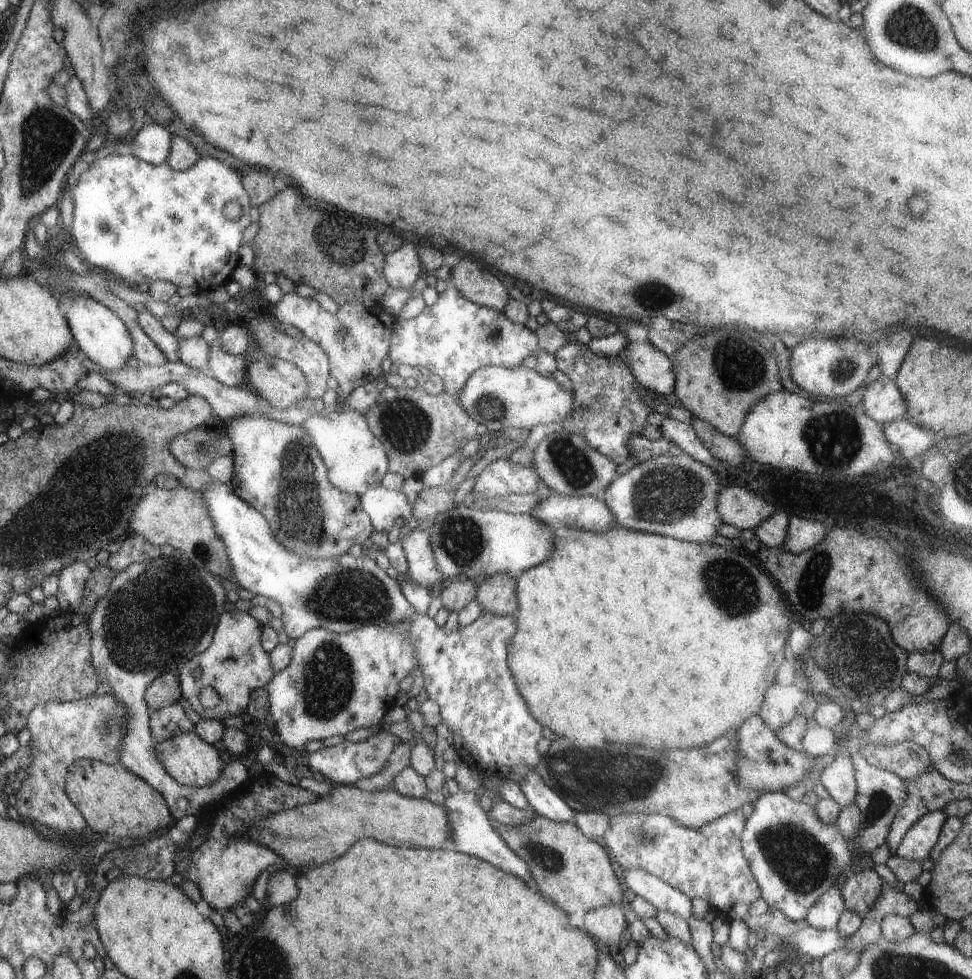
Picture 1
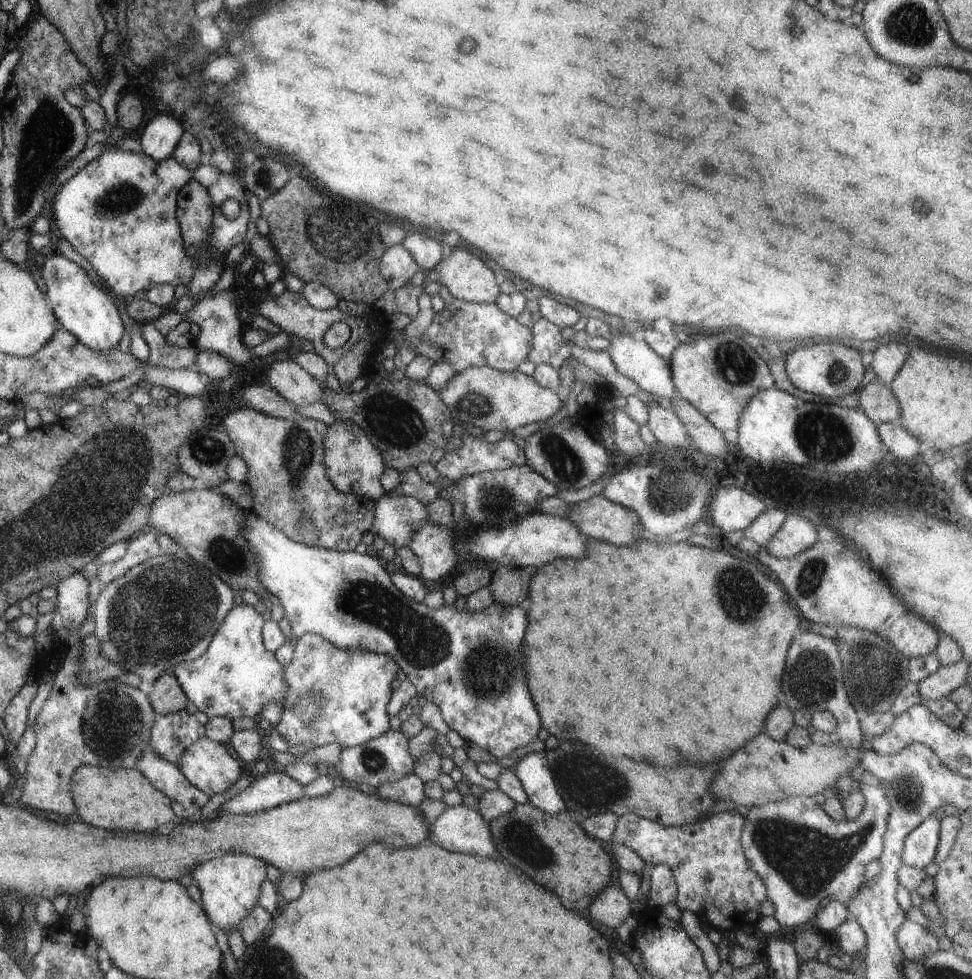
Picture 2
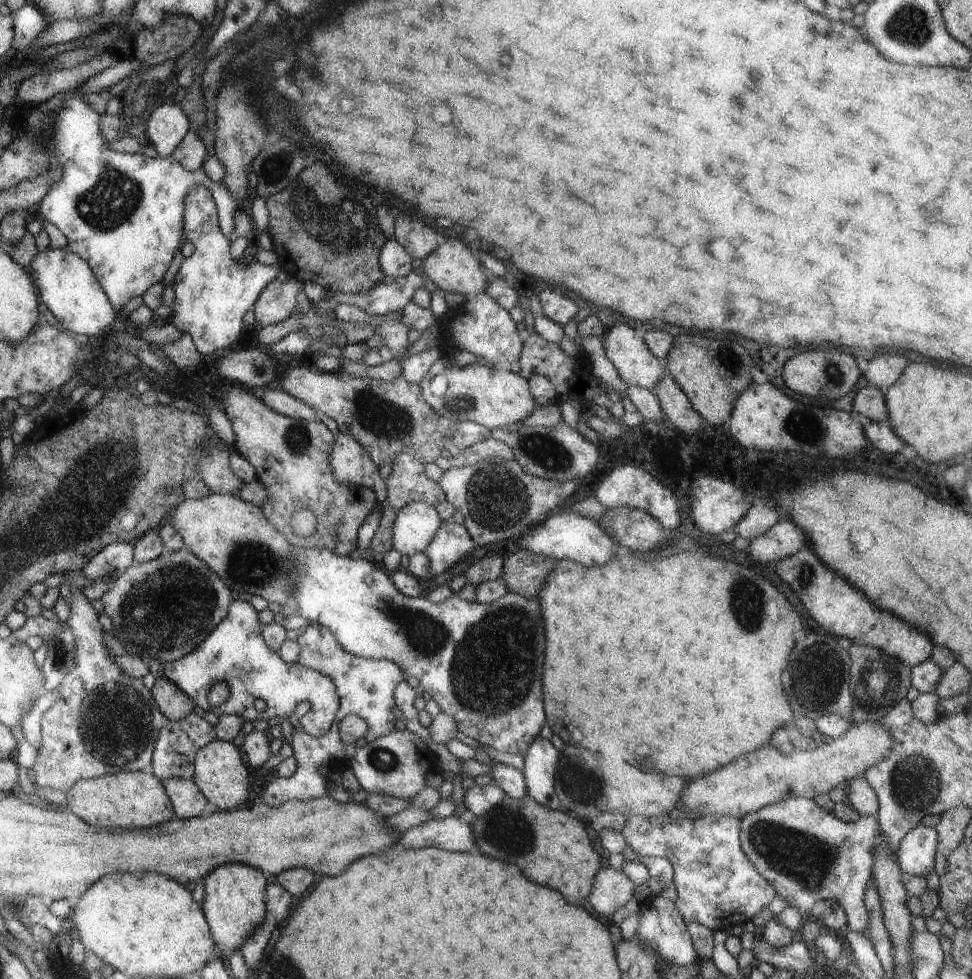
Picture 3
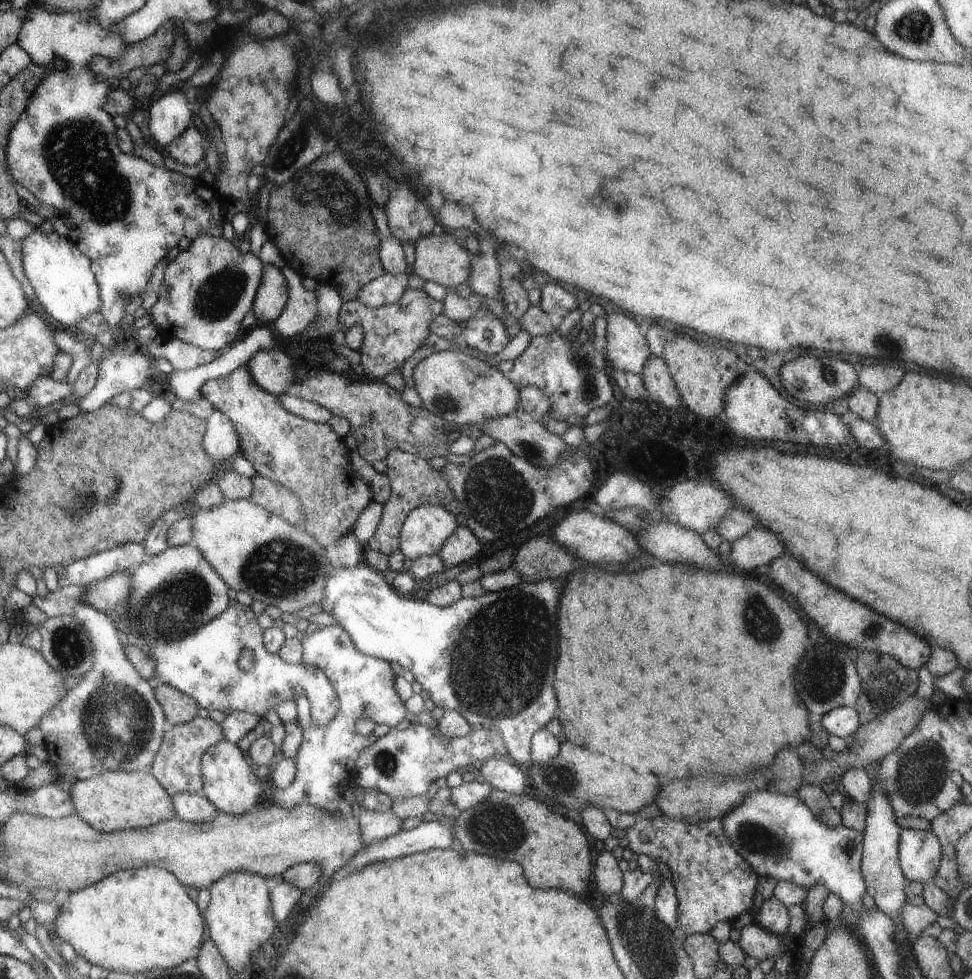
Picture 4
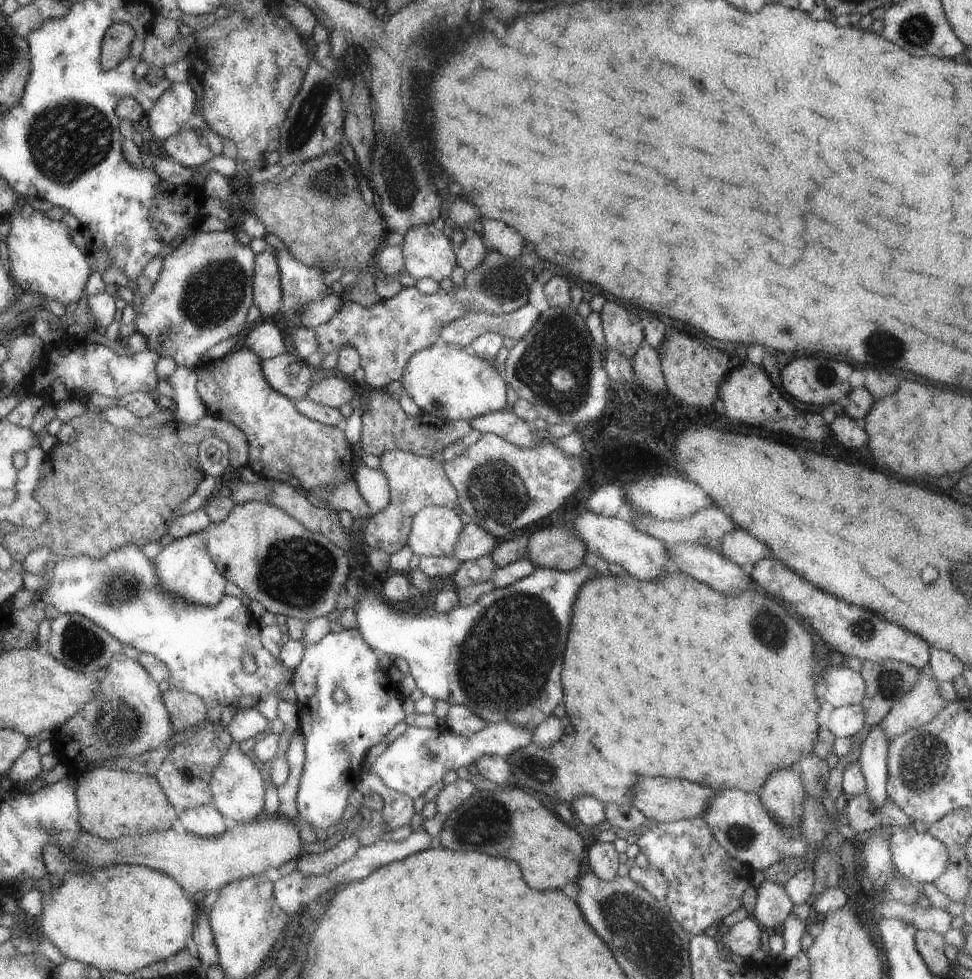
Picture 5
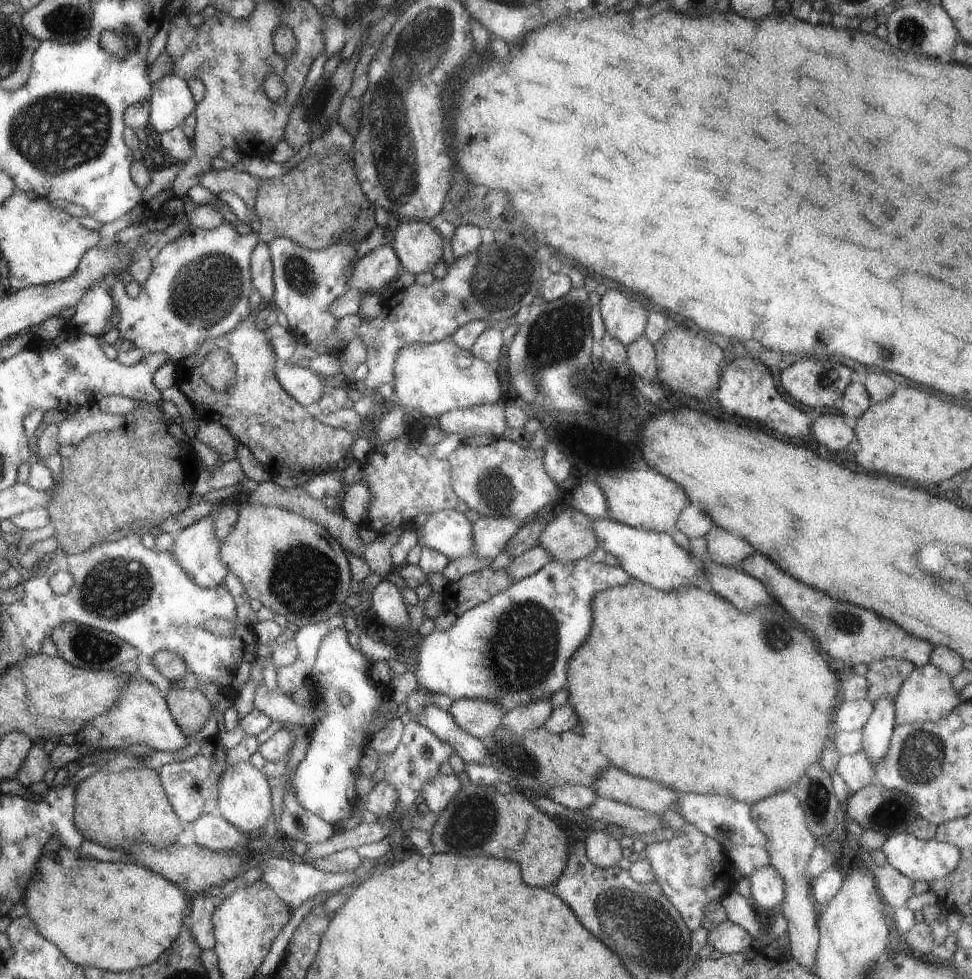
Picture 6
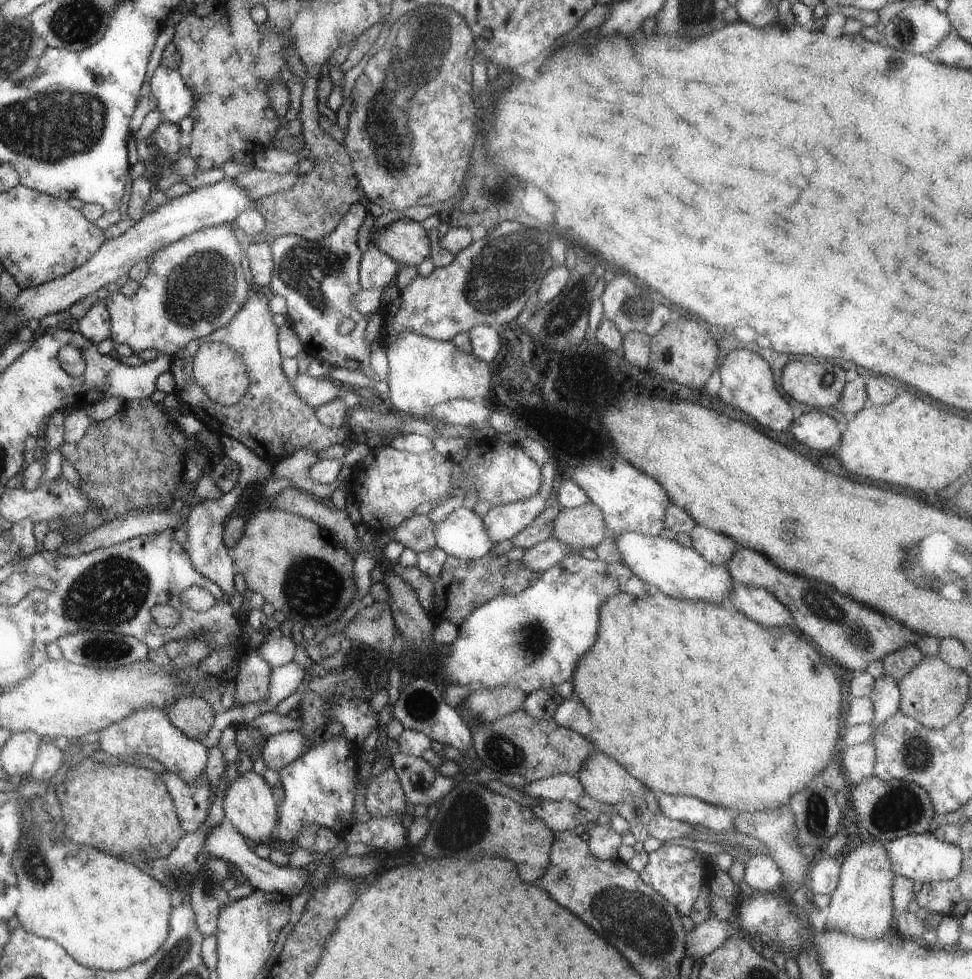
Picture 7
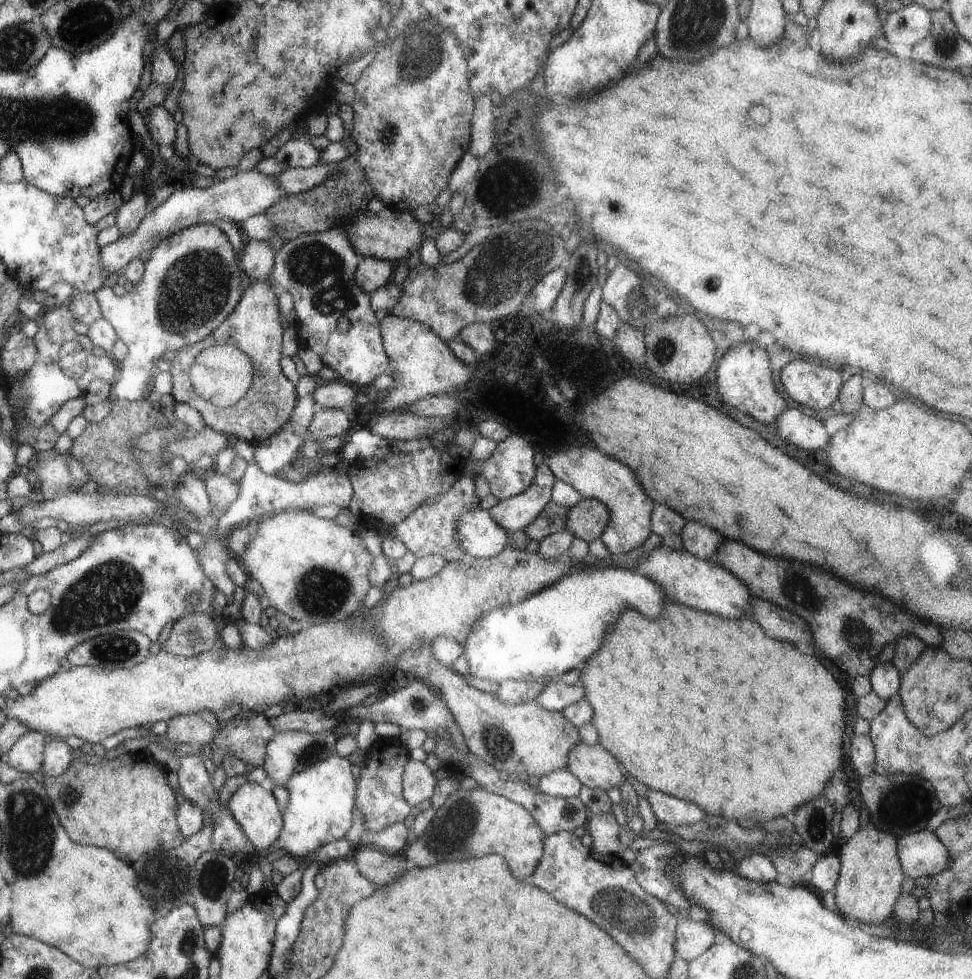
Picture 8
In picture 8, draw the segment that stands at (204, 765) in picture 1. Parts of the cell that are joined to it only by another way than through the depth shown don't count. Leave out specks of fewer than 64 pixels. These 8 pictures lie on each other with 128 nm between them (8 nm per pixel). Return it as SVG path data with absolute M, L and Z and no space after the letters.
M246 780L225 806L245 838L261 854L276 841L282 827L282 813L276 804L271 792Z

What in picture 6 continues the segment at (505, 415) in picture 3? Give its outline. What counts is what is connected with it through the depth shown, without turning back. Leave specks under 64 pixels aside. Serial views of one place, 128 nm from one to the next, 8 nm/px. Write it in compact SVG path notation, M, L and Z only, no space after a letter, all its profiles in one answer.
M449 337L432 343L409 343L401 346L395 353L392 364L392 400L390 403L403 408L418 410L420 417L431 416L437 418L446 410L462 409L483 403L495 403L501 394L503 378L501 376L500 361L485 362L474 357L469 350L455 346Z

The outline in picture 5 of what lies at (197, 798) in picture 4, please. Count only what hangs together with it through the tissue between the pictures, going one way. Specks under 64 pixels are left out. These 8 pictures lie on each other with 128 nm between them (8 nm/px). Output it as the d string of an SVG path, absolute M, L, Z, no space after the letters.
M205 803L178 813L183 828L200 837L217 837L227 826L227 820L213 808L212 803Z

